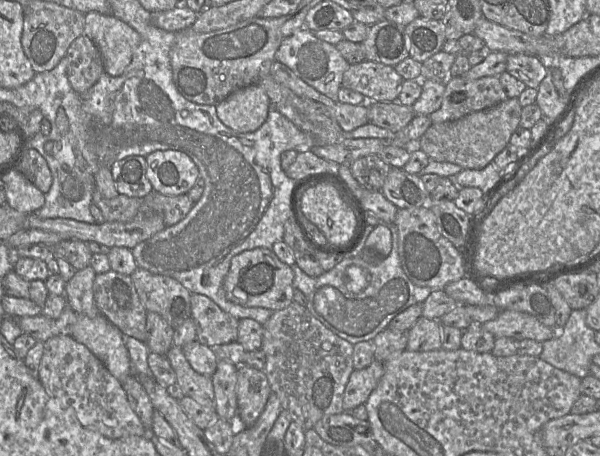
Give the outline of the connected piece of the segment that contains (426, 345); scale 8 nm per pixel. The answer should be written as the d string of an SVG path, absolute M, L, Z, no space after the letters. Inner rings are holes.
M419 317L408 331L406 349L409 351L432 351L442 348L441 324L437 319Z

